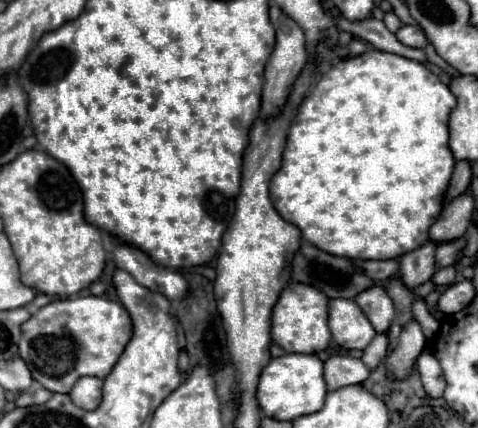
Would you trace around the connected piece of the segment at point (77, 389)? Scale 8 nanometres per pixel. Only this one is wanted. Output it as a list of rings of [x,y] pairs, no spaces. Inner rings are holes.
[[[98,377],[78,379],[78,383],[70,391],[72,401],[86,411],[94,411],[100,405],[100,399],[102,399],[102,383],[104,381],[98,379]]]

